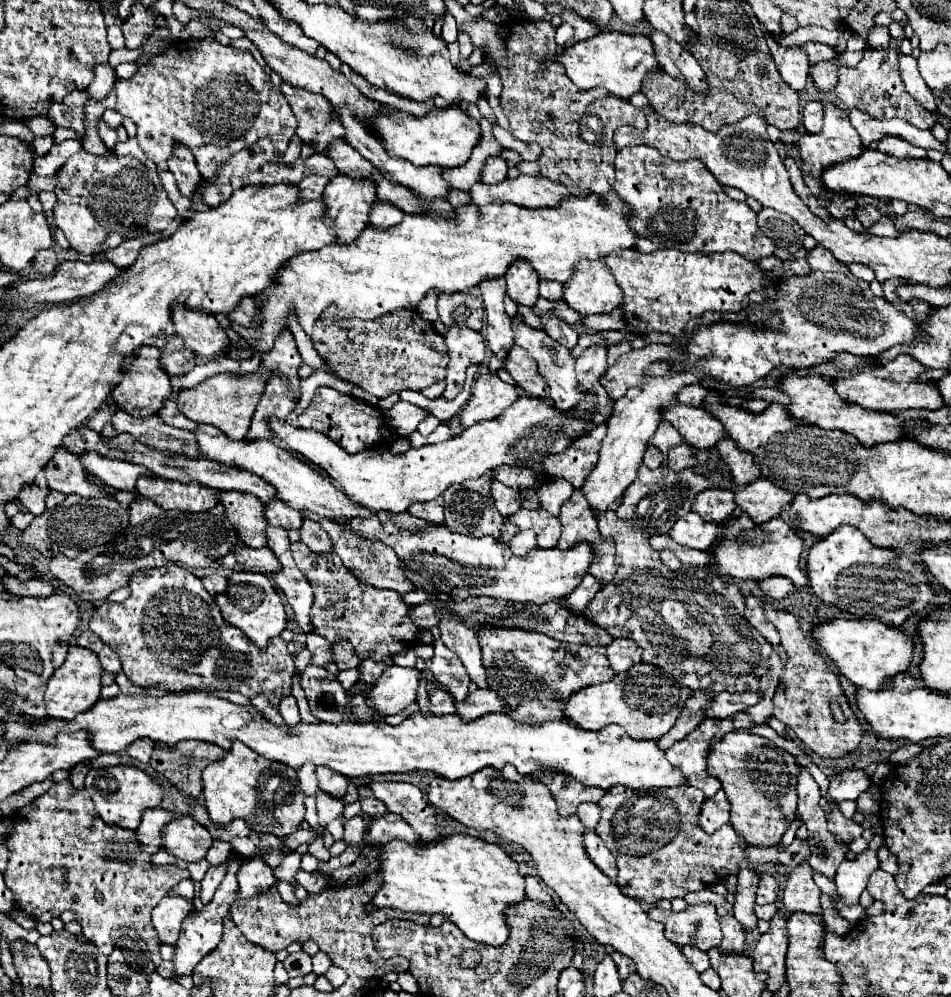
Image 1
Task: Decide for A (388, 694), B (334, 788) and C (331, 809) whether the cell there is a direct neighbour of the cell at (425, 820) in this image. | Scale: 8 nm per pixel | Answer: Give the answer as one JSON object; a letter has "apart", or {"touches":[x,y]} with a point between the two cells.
{"A":"apart","B":"apart","C":"apart"}

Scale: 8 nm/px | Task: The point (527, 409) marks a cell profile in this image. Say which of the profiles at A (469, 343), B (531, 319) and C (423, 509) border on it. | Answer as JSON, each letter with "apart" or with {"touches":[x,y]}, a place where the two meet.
{"A":"apart","B":"apart","C":{"touches":[424,501]}}

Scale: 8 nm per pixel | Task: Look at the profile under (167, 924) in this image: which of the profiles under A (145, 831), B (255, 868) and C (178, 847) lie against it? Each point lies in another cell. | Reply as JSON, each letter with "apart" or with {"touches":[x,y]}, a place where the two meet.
{"A":"apart","B":"apart","C":"apart"}

